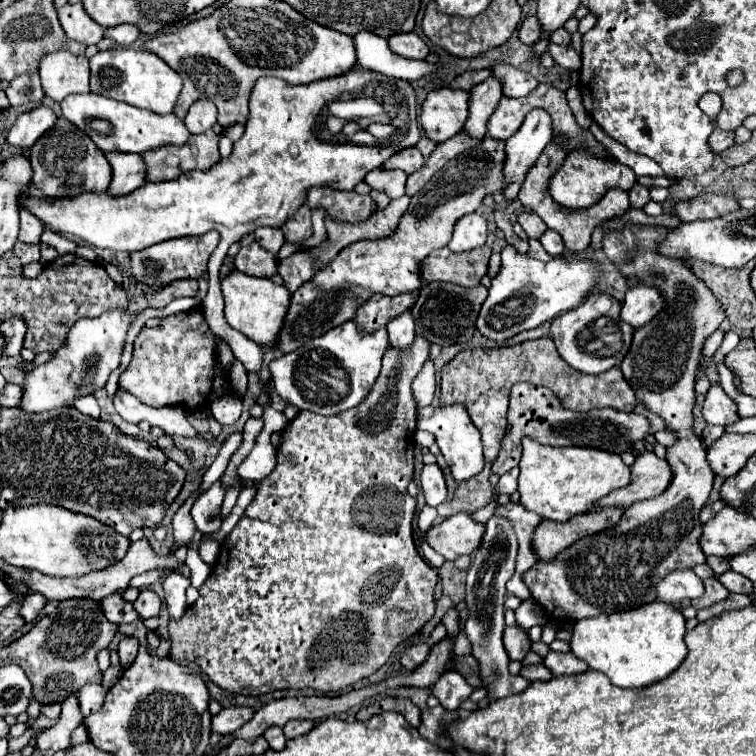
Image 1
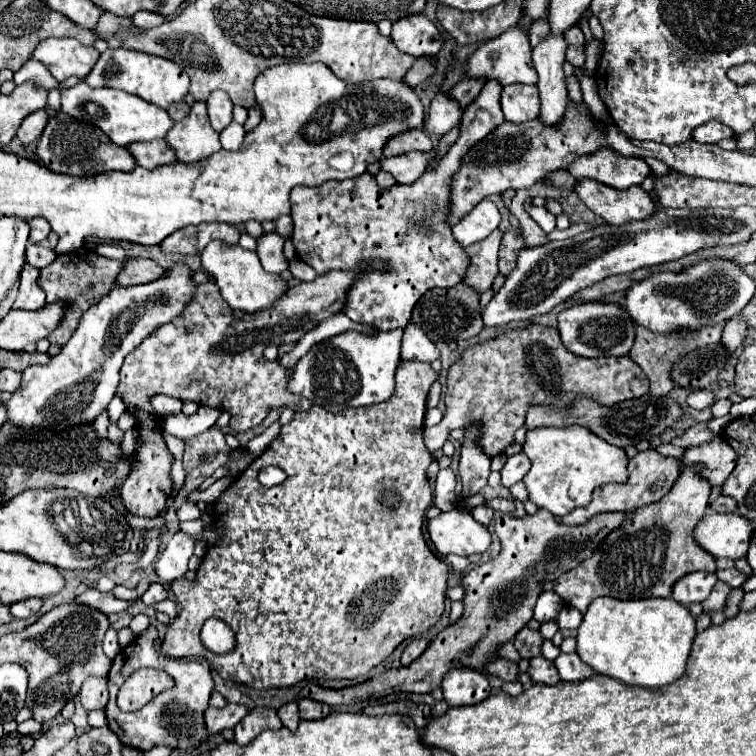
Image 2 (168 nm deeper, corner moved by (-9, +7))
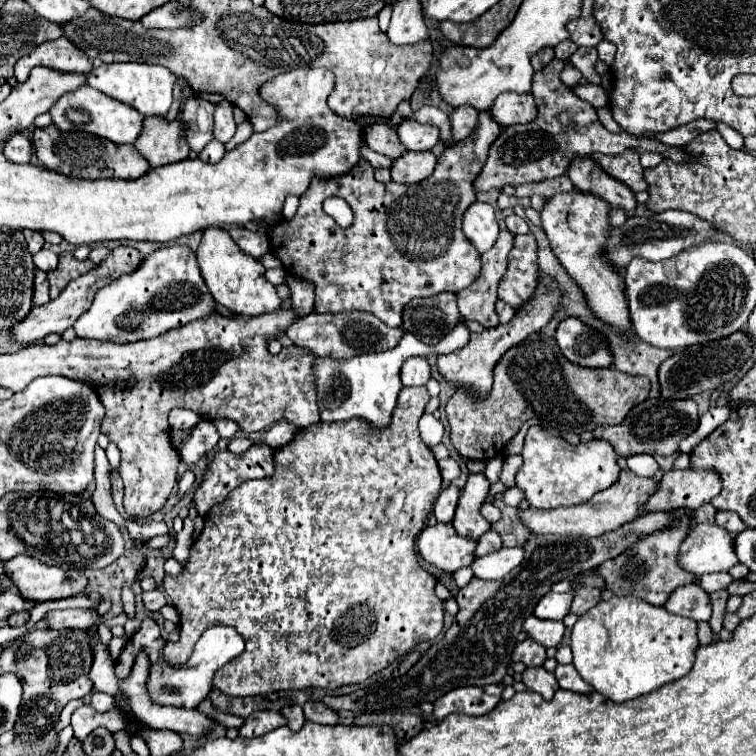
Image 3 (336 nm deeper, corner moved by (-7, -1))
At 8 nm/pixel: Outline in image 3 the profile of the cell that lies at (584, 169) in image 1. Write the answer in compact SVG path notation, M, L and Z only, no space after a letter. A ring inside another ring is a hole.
M593 153L591 159L613 179L625 183L633 193L645 191L647 183L643 179L643 167L639 163L639 157L635 153L623 153L623 155L603 155Z

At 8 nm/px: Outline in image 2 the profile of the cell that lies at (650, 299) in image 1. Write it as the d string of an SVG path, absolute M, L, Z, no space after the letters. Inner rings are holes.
M703 259L679 273L659 271L625 291L625 309L631 319L653 333L693 331L729 321L755 295L755 281L731 259Z

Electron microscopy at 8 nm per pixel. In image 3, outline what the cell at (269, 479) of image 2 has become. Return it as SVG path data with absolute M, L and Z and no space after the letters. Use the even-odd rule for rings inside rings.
M253 445L247 453L243 455L233 455L231 451L217 451L213 455L213 459L209 461L207 473L203 477L203 483L199 485L199 489L195 491L195 505L199 515L203 517L213 505L225 501L225 497L243 481L249 479L263 479L263 477L271 477L273 475L273 449L267 445Z

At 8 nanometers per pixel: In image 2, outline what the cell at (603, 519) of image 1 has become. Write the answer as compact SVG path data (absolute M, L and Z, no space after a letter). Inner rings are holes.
M539 509L535 515L525 515L521 519L515 519L513 515L497 515L495 533L503 545L501 553L487 563L475 565L463 577L465 611L461 619L445 627L429 643L419 659L407 667L391 669L383 675L375 675L365 683L345 689L325 689L321 685L307 683L299 697L309 697L327 705L351 705L369 701L371 697L379 699L391 693L431 693L439 689L443 677L457 667L483 671L487 663L499 657L497 649L503 643L513 641L517 631L521 631L531 621L533 607L543 591L543 585L547 581L555 581L559 575L585 561L585 557L591 557L591 551L599 549L607 533L617 529L623 519L625 513L605 513L591 517L583 525L561 525L545 509Z

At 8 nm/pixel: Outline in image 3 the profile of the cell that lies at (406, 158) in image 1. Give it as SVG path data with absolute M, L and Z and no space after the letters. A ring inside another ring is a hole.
M371 123L365 129L363 139L365 139L365 145L369 149L373 149L375 153L387 155L391 159L397 159L403 153L407 153L407 147L401 145L401 141L397 137L397 129L393 125L387 125L387 123Z

